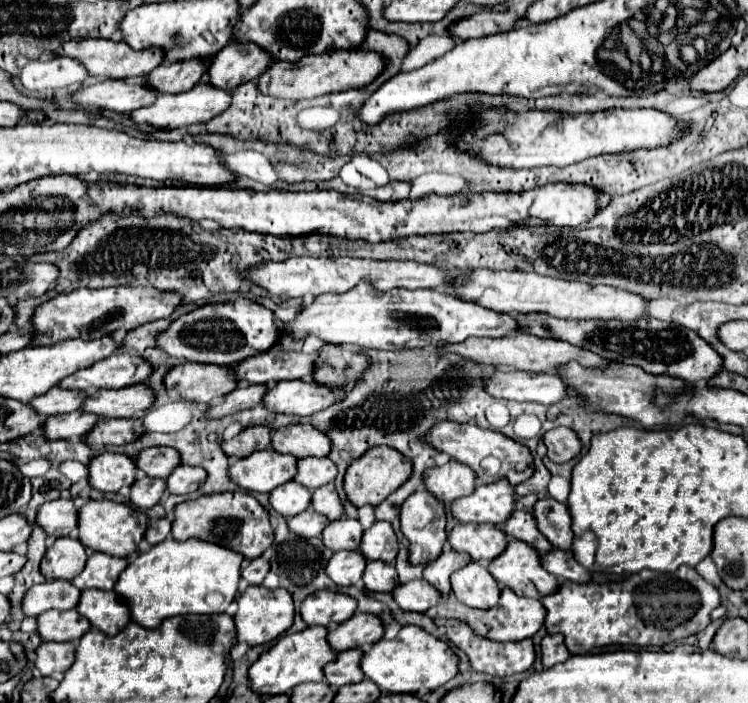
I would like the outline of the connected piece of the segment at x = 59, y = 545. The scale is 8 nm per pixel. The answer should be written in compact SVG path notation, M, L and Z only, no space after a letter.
M60 537L48 547L40 563L40 569L46 579L68 579L70 581L84 569L86 559L88 559L86 549L78 539Z

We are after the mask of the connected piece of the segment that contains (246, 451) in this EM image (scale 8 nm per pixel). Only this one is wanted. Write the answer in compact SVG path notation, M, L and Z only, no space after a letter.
M256 425L244 429L240 435L236 435L230 441L222 443L222 449L230 457L248 457L258 449L270 449L272 447L272 429L268 425Z

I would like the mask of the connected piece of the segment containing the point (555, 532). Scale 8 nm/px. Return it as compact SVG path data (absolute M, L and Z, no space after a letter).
M538 499L534 505L534 519L538 523L540 533L556 547L570 549L574 533L572 533L572 517L568 513L568 505L556 499Z

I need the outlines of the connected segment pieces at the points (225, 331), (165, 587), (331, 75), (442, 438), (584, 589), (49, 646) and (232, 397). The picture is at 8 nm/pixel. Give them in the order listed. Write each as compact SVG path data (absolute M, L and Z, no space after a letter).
M236 299L228 303L210 303L198 307L194 313L188 313L174 323L168 331L158 337L158 345L176 359L188 359L196 363L214 363L214 365L234 365L252 355L264 353L278 343L284 323L274 317L274 313L250 299Z
M202 539L166 541L138 555L120 575L114 591L126 601L132 621L156 629L166 617L184 613L220 613L236 599L242 571L242 553Z
M336 49L326 51L320 55L308 55L302 57L296 63L276 61L262 77L256 79L262 93L270 97L282 97L282 99L314 99L326 93L334 91L348 91L348 89L362 89L370 85L388 65L388 59L380 53L366 51L366 49Z
M442 421L432 429L432 433L428 435L428 441L436 449L448 453L452 459L472 467L478 477L478 485L494 483L500 477L506 477L512 485L518 485L518 483L524 483L526 479L530 479L534 473L534 457L532 457L530 449L514 439L508 439L506 435L502 435L498 431L482 429L476 425L460 425L460 423Z
M682 565L676 573L644 569L622 581L576 585L562 581L554 595L542 599L546 607L546 631L562 633L570 653L590 653L600 647L664 647L672 641L696 635L710 623L710 613L720 605L718 589L694 567Z
M42 643L36 649L36 667L42 675L48 677L62 677L54 673L66 673L74 659L76 659L76 645L74 643Z
M244 385L244 387L238 387L232 393L228 393L226 403L216 405L208 413L208 417L222 417L222 415L232 415L232 413L238 413L238 411L244 411L244 409L252 409L258 403L264 403L264 397L266 397L268 389L270 389L268 385Z

